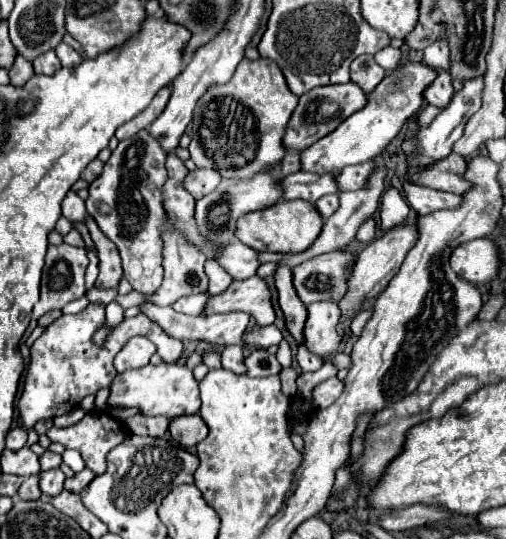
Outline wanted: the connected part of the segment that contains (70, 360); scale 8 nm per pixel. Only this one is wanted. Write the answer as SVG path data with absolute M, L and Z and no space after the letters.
M89 305L77 315L63 315L59 319L55 319L49 327L45 327L43 335L33 343L29 367L25 373L23 393L21 393L19 405L17 405L25 427L33 427L35 421L39 421L39 419L53 419L57 415L63 415L63 413L75 409L77 403L85 395L91 395L103 387L109 387L115 377L113 359L125 347L125 343L135 335L141 335L141 337L147 337L149 341L153 341L157 347L157 355L165 363L177 363L181 359L183 343L167 337L165 331L159 325L155 325L153 321L149 321L145 315L123 319L119 323L119 327L109 333L105 345L95 347L91 343L91 337L97 331L97 327L101 327L103 319L105 319L103 307Z

